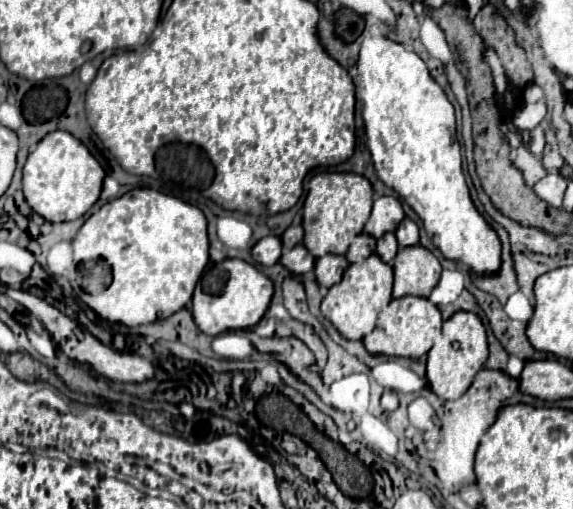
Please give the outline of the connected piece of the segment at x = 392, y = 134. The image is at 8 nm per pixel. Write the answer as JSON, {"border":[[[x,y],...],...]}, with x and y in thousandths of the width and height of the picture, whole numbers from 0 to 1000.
{"border":[[[644,63],[634,75],[627,118],[620,126],[620,185],[634,204],[634,240],[640,291],[658,346],[672,365],[686,369],[735,428],[745,464],[773,495],[777,507],[812,519],[832,538],[860,538],[874,519],[871,464],[832,417],[806,330],[805,291],[794,263],[794,216],[773,173],[752,153],[742,122],[710,90],[686,83],[665,67]]]}

